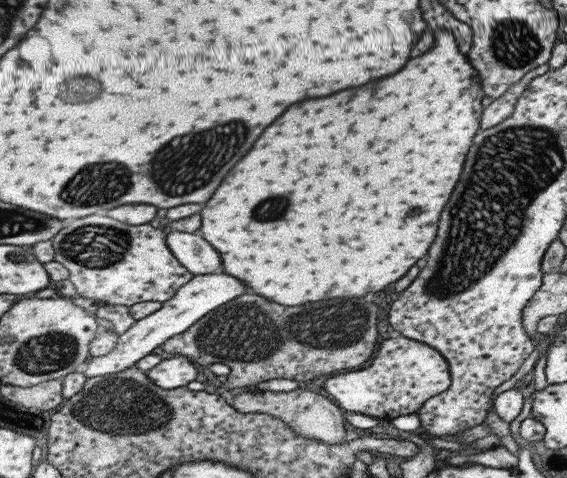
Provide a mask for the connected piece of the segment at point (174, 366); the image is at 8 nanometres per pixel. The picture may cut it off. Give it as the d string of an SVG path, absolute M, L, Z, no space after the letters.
M181 355L161 359L151 370L146 370L145 376L163 390L185 387L197 378L197 369L191 361Z

